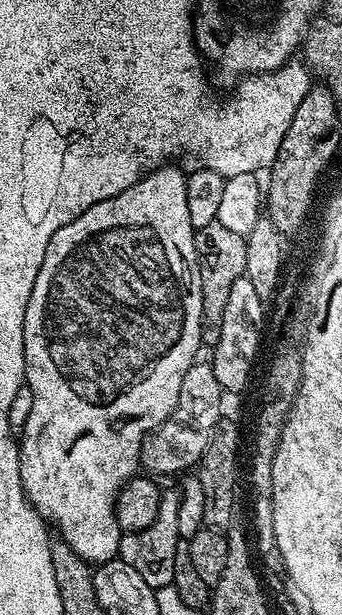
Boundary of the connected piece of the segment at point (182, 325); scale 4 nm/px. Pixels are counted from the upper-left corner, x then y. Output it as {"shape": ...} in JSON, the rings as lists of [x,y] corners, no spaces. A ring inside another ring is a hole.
{"shape":[[[167,163],[162,167],[142,176],[133,187],[121,191],[121,195],[113,195],[109,199],[101,199],[89,207],[77,219],[68,225],[62,225],[49,239],[49,247],[45,251],[45,259],[41,263],[41,271],[37,271],[37,279],[33,283],[33,291],[29,295],[29,303],[25,307],[25,327],[23,342],[25,343],[25,383],[29,391],[33,391],[33,411],[29,411],[29,419],[25,419],[25,427],[21,430],[19,442],[19,462],[21,463],[21,483],[29,504],[34,506],[39,516],[70,549],[75,549],[81,559],[88,563],[114,561],[119,555],[119,538],[121,530],[115,518],[115,500],[123,484],[136,476],[140,468],[139,452],[144,437],[155,432],[161,423],[177,407],[181,395],[181,379],[185,379],[185,371],[196,364],[195,357],[203,345],[203,308],[201,307],[201,275],[195,250],[195,230],[189,223],[189,211],[185,207],[185,187],[187,178],[184,170],[174,169],[174,164]]]}

